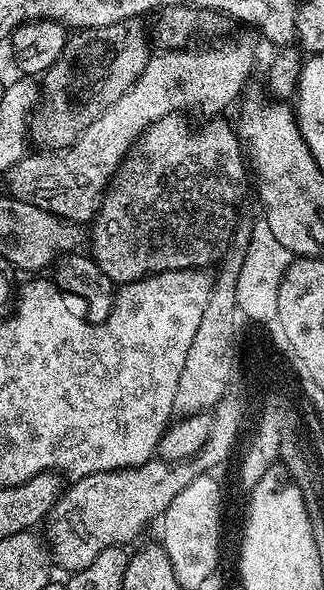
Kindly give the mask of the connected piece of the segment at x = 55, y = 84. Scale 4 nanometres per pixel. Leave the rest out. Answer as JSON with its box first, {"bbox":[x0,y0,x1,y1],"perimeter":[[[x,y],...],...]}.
{"bbox":[29,19,152,151],"perimeter":[[[131,19],[69,34],[60,59],[52,63],[40,81],[44,96],[34,110],[29,135],[29,140],[38,144],[35,146],[53,151],[76,143],[76,139],[80,139],[80,135],[84,135],[84,131],[88,131],[88,127],[92,127],[92,123],[96,123],[96,119],[140,79],[152,56],[151,42],[147,30],[146,33],[142,30],[142,23]]]}

